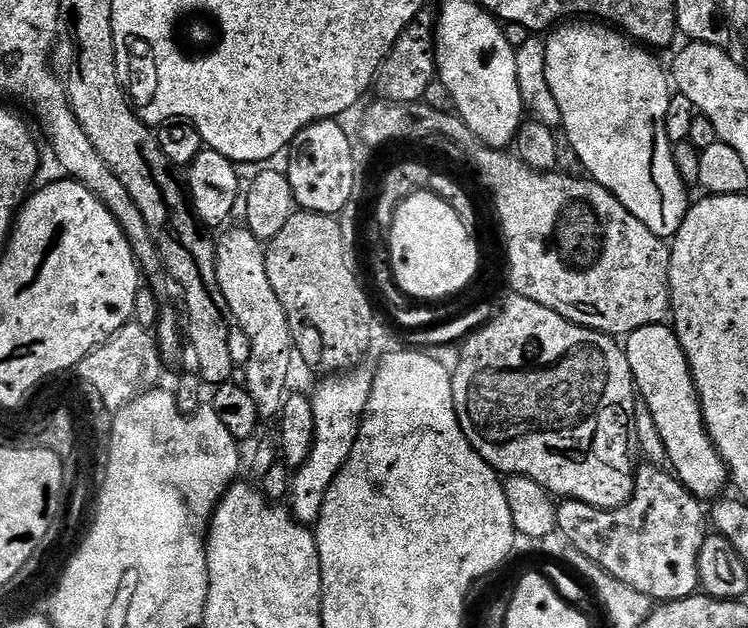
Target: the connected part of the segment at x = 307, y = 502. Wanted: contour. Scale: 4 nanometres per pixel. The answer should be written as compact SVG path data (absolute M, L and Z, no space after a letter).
M353 370L347 374L336 374L325 384L316 388L316 393L311 393L312 413L314 414L314 440L308 455L308 461L295 469L292 480L292 508L290 512L300 524L304 526L315 525L320 519L322 502L326 490L334 482L337 474L344 469L344 463L350 458L354 450L356 435L360 429L360 421L364 419L364 411L368 399L372 396L371 371Z

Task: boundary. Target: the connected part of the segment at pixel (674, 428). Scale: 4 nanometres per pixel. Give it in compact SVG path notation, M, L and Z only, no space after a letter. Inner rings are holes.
M667 323L651 324L634 330L626 338L626 351L632 378L639 399L653 415L658 434L665 447L667 463L677 480L701 502L712 502L730 480L730 473L720 453L708 437L704 414L700 411L700 396L692 381L688 359L678 342L675 331Z

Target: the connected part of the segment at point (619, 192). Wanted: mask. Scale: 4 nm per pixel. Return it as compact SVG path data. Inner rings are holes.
M568 22L547 37L546 82L550 82L550 94L554 94L554 102L558 102L562 132L568 135L568 144L588 171L585 173L614 194L638 222L668 242L682 226L690 199L672 157L674 144L668 140L664 126L674 88L665 65L663 68L651 55L655 56L647 47L611 26L600 22Z

